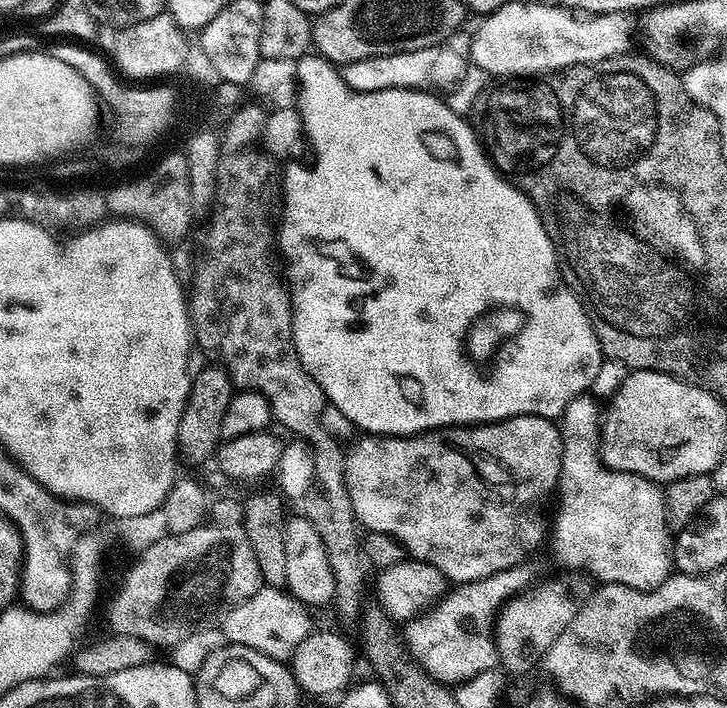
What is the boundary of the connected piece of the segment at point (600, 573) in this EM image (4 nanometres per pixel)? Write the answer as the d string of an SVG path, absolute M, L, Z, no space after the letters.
M585 394L574 398L570 406L566 406L562 417L562 427L560 437L562 438L562 470L560 471L560 483L558 485L558 500L560 505L556 508L556 521L550 524L550 544L552 540L552 552L556 555L556 560L564 568L569 568L572 572L589 572L596 579L596 582L605 584L621 584L637 588L643 592L649 592L652 588L662 583L673 575L674 565L672 563L672 550L674 547L674 536L668 526L668 508L664 504L664 488L655 484L652 480L647 480L645 476L630 474L629 472L619 472L613 468L607 468L603 460L600 459L600 425L602 423L602 408L599 408L597 397L592 394Z

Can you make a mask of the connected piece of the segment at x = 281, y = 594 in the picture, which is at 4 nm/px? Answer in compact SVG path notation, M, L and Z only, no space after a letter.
M262 586L258 594L246 598L246 602L234 606L234 610L224 615L222 631L228 644L246 646L266 654L272 660L286 662L291 659L300 641L313 631L314 625L308 621L308 616L309 609L289 596L284 588Z

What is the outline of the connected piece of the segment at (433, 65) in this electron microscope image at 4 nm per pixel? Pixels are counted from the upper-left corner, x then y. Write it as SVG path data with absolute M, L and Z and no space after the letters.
M445 42L426 46L422 50L395 52L389 56L362 58L358 62L343 65L342 75L346 86L355 92L377 92L391 88L414 88L417 92L430 92L440 97L450 110L461 114L471 113L472 104L485 91L486 73L472 60L467 51L459 52Z

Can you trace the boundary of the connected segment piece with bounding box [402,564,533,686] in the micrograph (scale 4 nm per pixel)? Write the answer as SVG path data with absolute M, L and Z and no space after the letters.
M515 564L513 568L502 570L498 574L490 574L486 578L471 580L465 584L456 584L452 589L445 591L430 608L407 621L402 628L402 644L413 664L425 675L440 684L459 686L483 671L495 669L498 664L496 642L494 639L494 621L496 614L503 607L505 601L523 592L533 583L532 576L527 572L524 564Z

